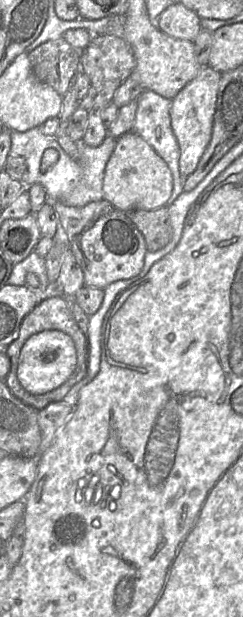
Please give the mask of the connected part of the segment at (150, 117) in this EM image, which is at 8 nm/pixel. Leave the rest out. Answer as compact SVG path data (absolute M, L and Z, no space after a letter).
M144 90L137 98L133 132L140 135L166 162L172 177L173 190L165 206L169 207L184 191L185 179L179 170L180 149L171 127L172 100L154 91Z

